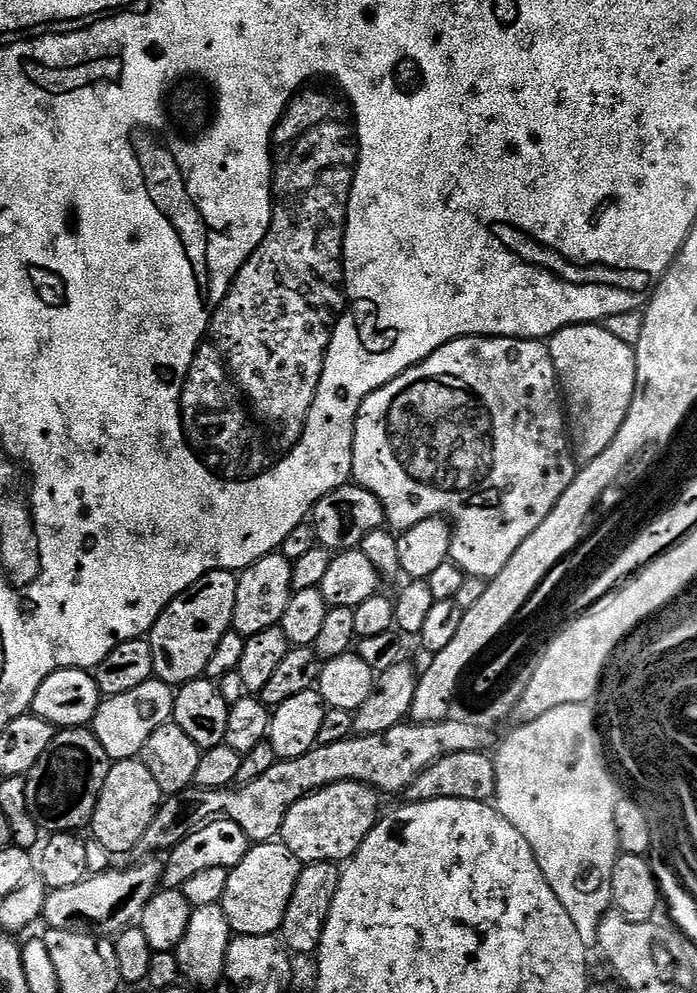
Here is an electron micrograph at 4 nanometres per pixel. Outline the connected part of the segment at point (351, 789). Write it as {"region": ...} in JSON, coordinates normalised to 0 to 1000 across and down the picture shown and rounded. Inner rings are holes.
{"region":[[[485,788],[466,794],[458,794],[455,798],[435,802],[432,806],[422,808],[422,812],[416,812],[416,816],[410,816],[410,824],[405,824],[402,833],[400,849],[407,850],[410,856],[416,856],[416,860],[422,860],[422,864],[430,866],[432,871],[498,868],[519,852],[519,848],[539,831],[539,827],[547,821],[544,805],[547,806],[547,803],[539,795],[514,788]]]}

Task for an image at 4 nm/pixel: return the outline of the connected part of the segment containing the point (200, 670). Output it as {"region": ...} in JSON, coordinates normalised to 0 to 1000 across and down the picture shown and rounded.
{"region":[[[301,575],[277,585],[232,612],[217,632],[212,646],[220,682],[255,693],[286,684],[298,673],[313,647],[331,633],[330,606],[337,583],[330,575]]]}

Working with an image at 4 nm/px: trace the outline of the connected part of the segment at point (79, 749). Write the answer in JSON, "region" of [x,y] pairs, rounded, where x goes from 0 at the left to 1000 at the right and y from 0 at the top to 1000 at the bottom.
{"region":[[[125,732],[82,736],[60,763],[55,763],[39,781],[33,782],[37,812],[53,835],[63,840],[113,839],[115,833],[131,827],[156,772],[152,755],[146,755],[136,739]]]}

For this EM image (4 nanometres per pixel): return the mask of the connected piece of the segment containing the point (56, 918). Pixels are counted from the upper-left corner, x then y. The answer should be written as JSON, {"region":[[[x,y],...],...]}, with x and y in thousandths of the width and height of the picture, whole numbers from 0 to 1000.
{"region":[[[207,864],[199,868],[202,870],[189,870],[185,874],[161,872],[154,877],[122,882],[118,888],[112,888],[106,892],[95,892],[95,896],[69,898],[63,903],[62,928],[69,930],[67,934],[73,937],[116,939],[139,945],[155,945],[168,939],[176,939],[199,923],[201,917],[207,915],[212,905],[224,901],[235,881],[235,870],[224,867],[224,864]]]}

